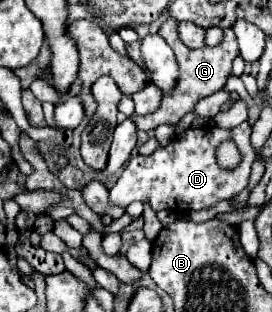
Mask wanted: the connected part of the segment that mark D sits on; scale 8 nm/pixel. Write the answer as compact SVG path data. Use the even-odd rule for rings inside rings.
M247 122L239 124L233 130L223 130L219 126L201 126L201 128L189 128L181 136L173 138L167 148L159 146L153 154L141 156L135 154L127 168L123 170L121 178L109 192L109 198L113 204L119 206L129 206L133 200L147 198L151 208L155 212L159 210L171 210L171 212L185 212L185 210L203 210L213 206L219 200L231 200L237 196L243 188L249 184L249 174L251 174L251 164L255 160L253 146L249 142L251 136L251 126ZM233 138L243 160L235 170L223 170L217 166L215 158L215 148L227 140Z

